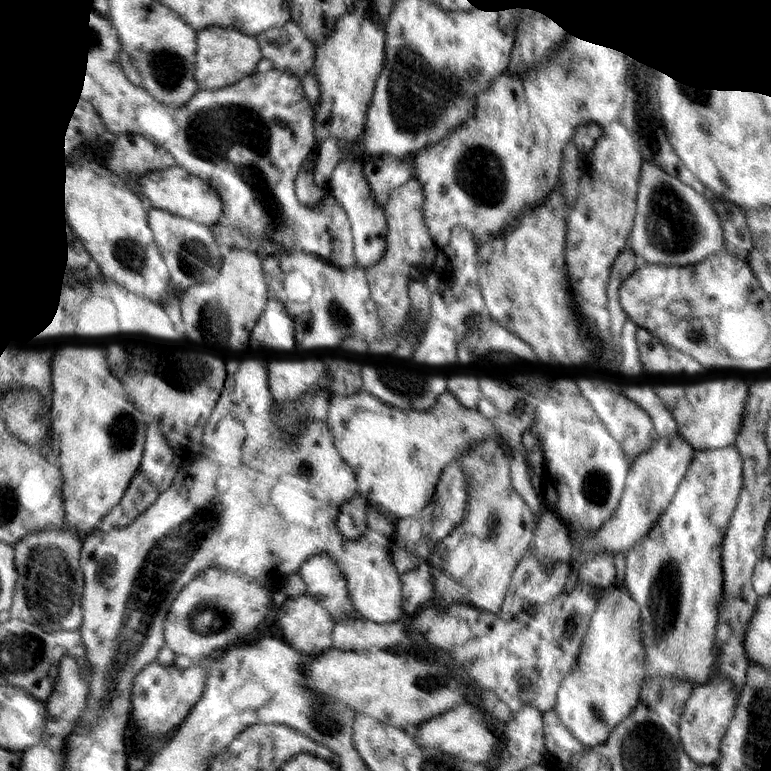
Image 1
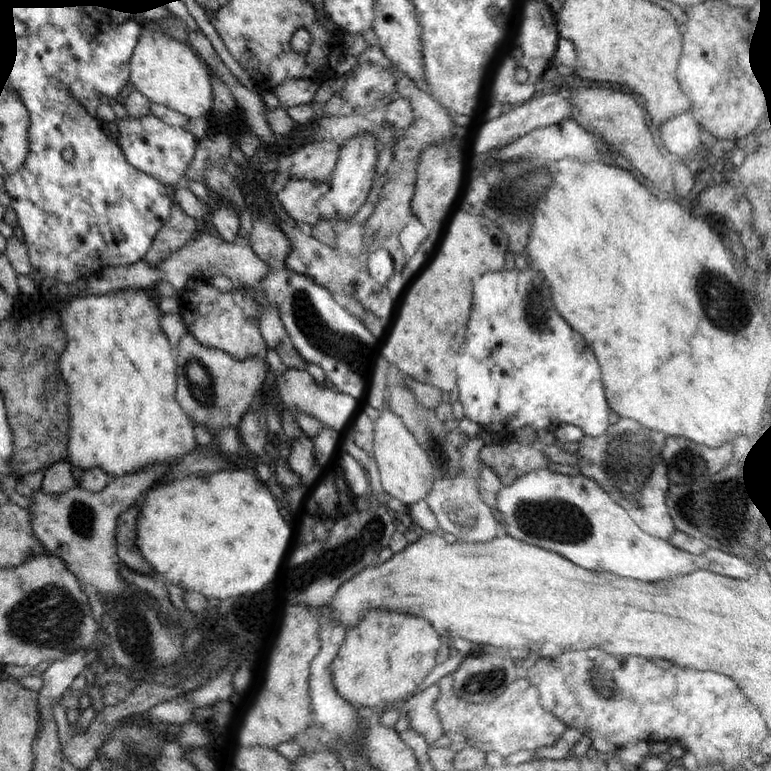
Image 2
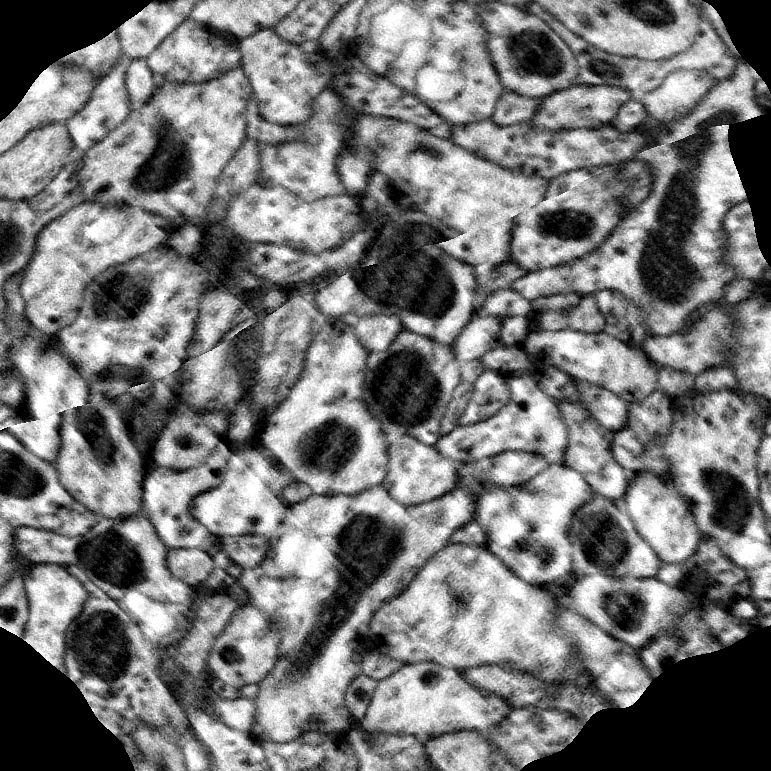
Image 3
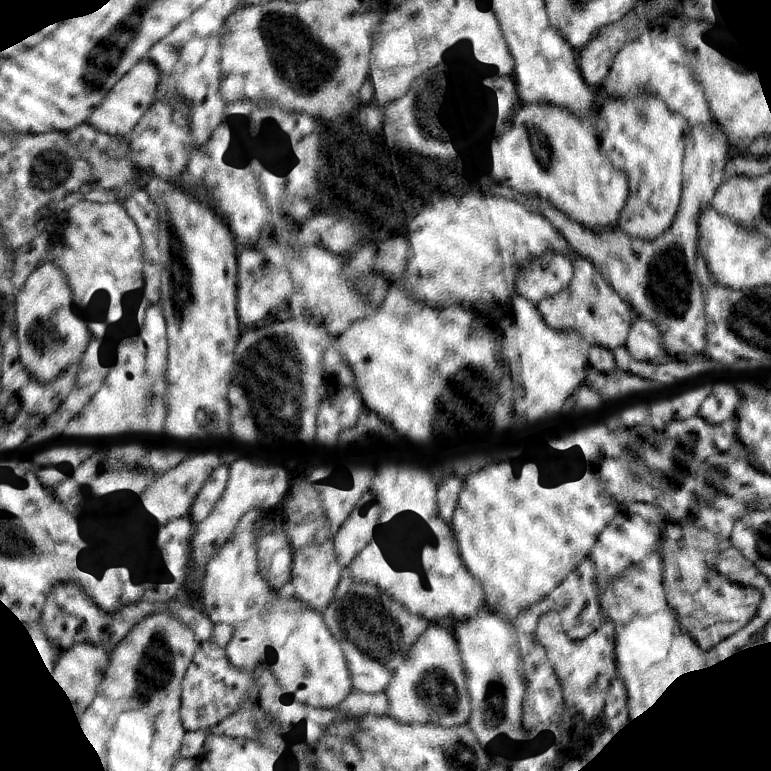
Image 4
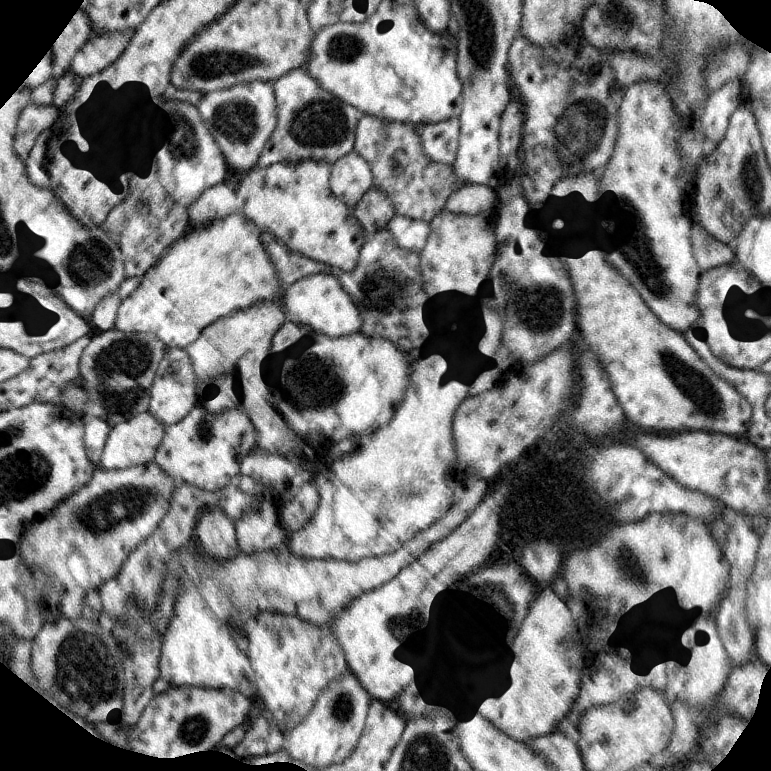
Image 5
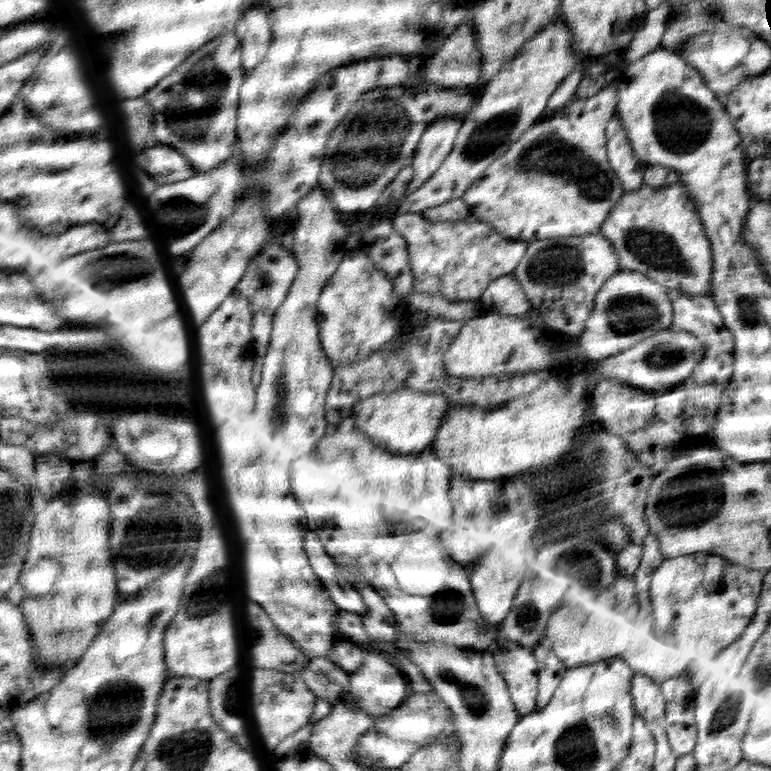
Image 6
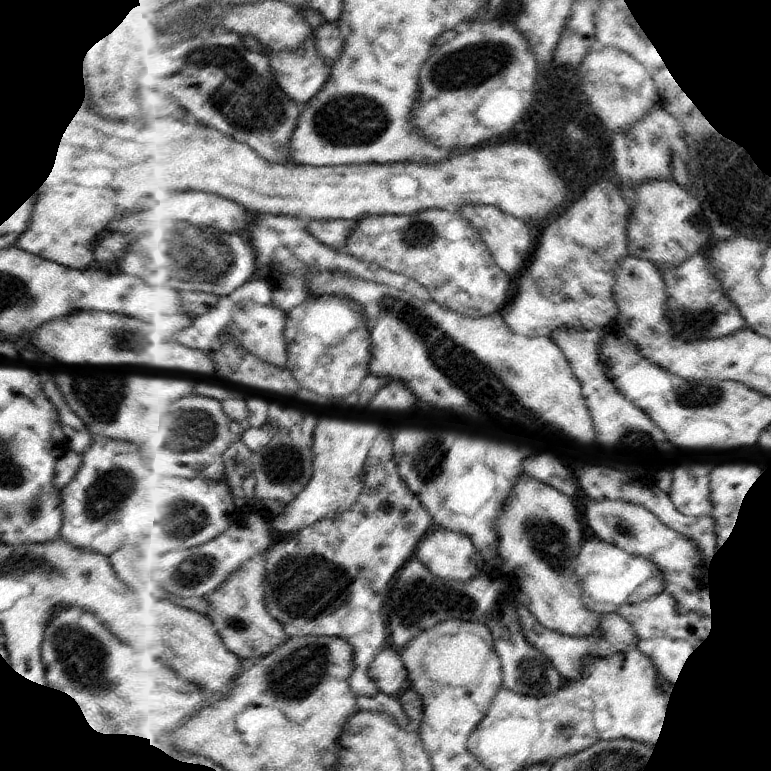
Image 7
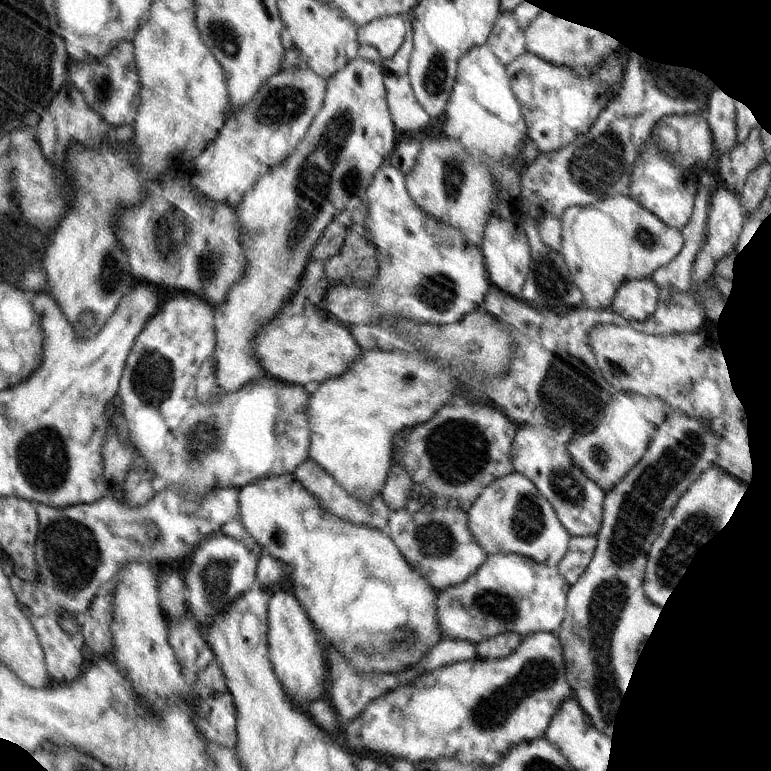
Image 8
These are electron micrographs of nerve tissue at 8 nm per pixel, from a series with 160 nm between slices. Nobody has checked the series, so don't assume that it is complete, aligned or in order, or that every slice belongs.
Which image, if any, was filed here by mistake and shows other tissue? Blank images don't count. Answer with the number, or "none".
2

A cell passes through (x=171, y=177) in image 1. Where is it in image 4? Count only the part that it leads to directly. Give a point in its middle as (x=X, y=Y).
(x=267, y=626)

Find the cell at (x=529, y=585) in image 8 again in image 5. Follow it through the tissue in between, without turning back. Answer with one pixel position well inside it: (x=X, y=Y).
(x=263, y=33)

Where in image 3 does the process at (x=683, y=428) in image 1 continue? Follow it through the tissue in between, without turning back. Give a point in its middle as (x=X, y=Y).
(x=283, y=80)

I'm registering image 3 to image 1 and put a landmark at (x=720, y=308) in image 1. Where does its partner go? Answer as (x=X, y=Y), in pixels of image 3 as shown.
(x=433, y=39)

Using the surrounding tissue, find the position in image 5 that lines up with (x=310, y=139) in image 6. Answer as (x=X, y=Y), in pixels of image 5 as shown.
(x=620, y=169)

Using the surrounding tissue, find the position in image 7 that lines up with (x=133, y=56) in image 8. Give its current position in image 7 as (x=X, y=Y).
(x=733, y=312)

